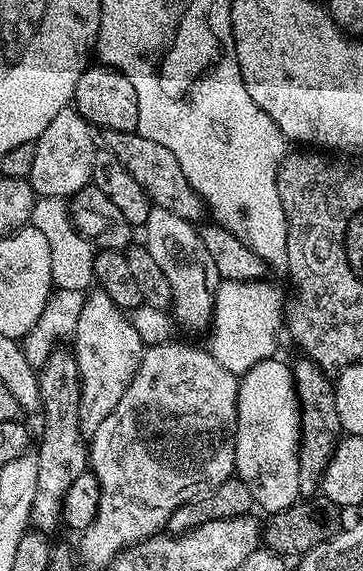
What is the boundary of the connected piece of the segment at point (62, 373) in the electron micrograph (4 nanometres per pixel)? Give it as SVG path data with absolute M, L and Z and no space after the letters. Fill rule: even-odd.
M68 348L54 349L52 357L40 366L37 374L42 395L41 413L45 417L45 430L41 433L41 446L36 446L35 456L39 463L39 487L35 487L31 525L36 532L53 535L63 521L65 496L71 483L87 472L89 445L87 435L81 430L79 401L81 376L77 360Z

